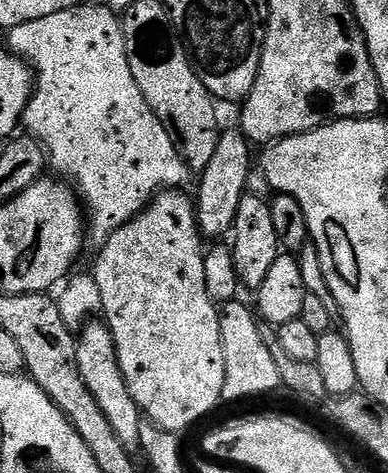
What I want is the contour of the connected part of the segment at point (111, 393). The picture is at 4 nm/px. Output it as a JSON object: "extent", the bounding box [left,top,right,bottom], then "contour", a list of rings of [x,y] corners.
{"extent":[76,321,142,452],"contour":[[[89,321],[78,331],[76,364],[78,373],[82,373],[82,381],[90,393],[90,397],[96,402],[98,409],[102,409],[106,421],[110,421],[110,429],[114,429],[114,433],[118,433],[118,441],[128,452],[139,452],[139,425],[142,416],[138,405],[130,397],[126,377],[122,377],[122,369],[118,365],[118,349],[114,345],[114,337],[110,333],[107,323]]]}

